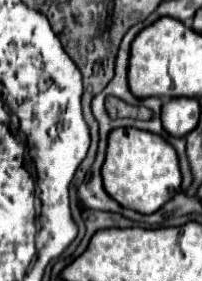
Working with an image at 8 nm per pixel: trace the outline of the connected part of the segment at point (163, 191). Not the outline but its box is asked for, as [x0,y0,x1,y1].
[101,128,181,214]

